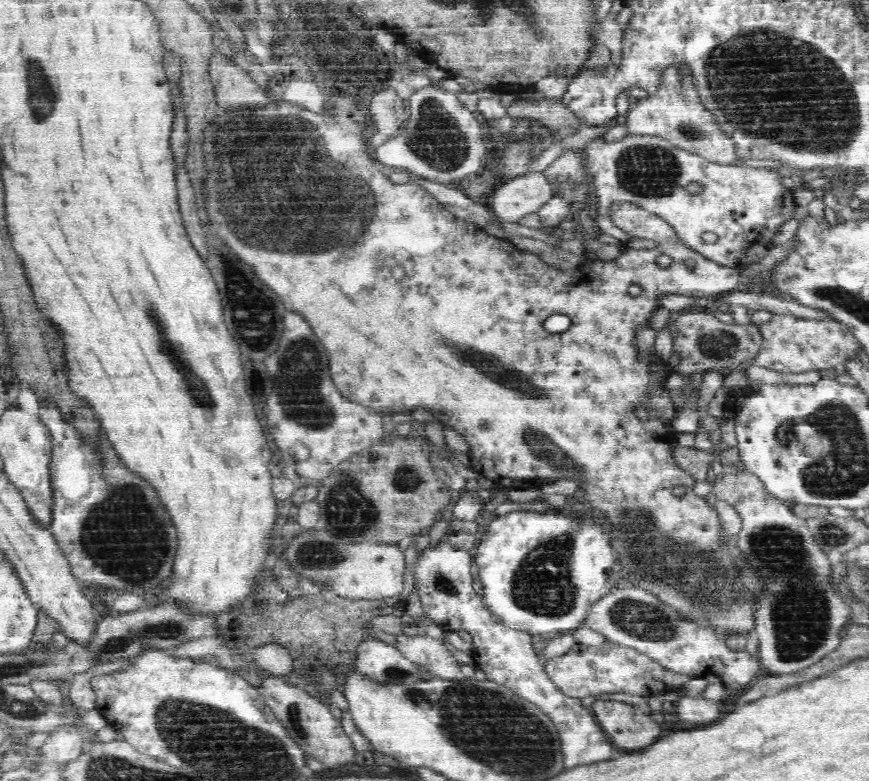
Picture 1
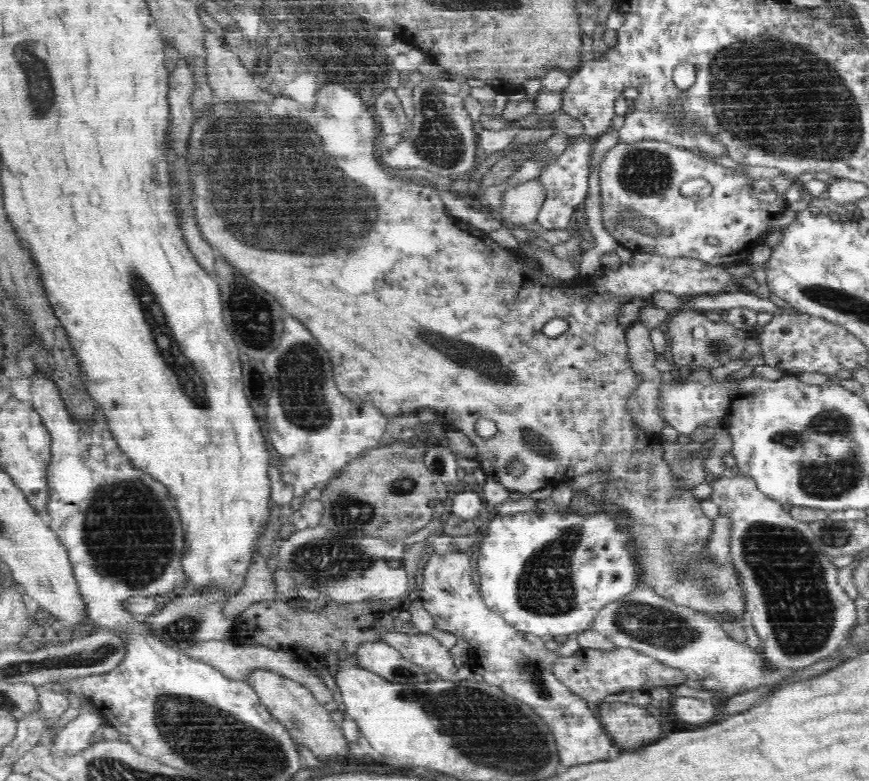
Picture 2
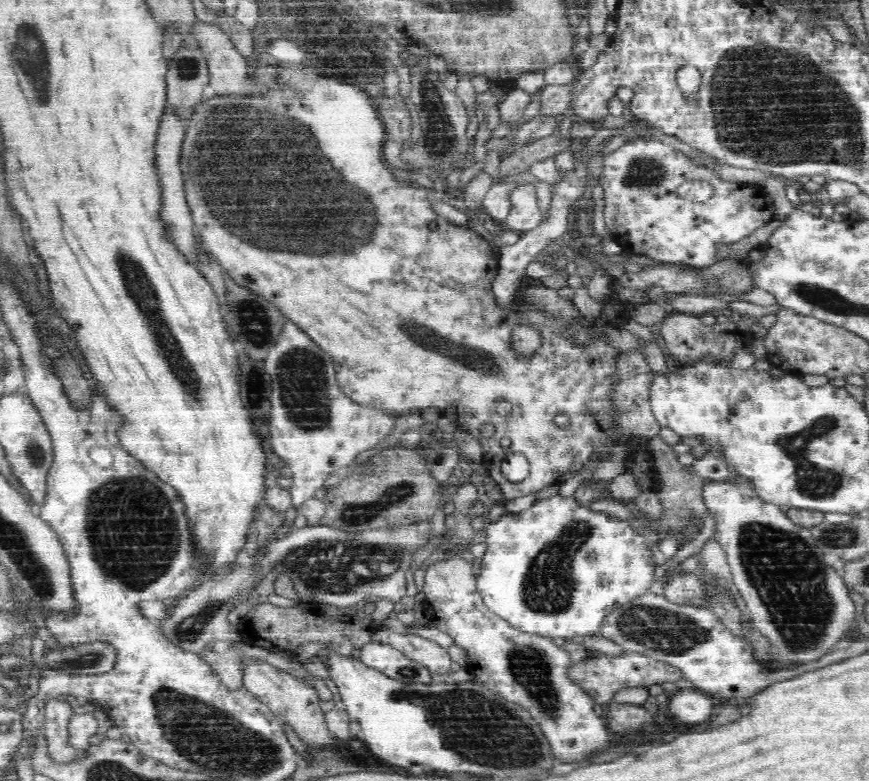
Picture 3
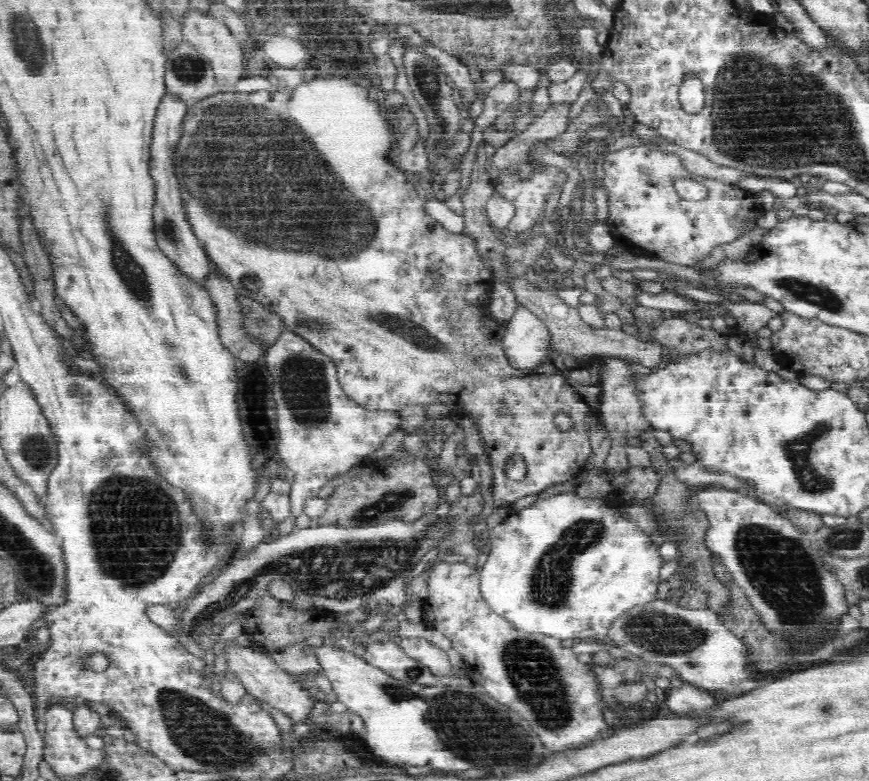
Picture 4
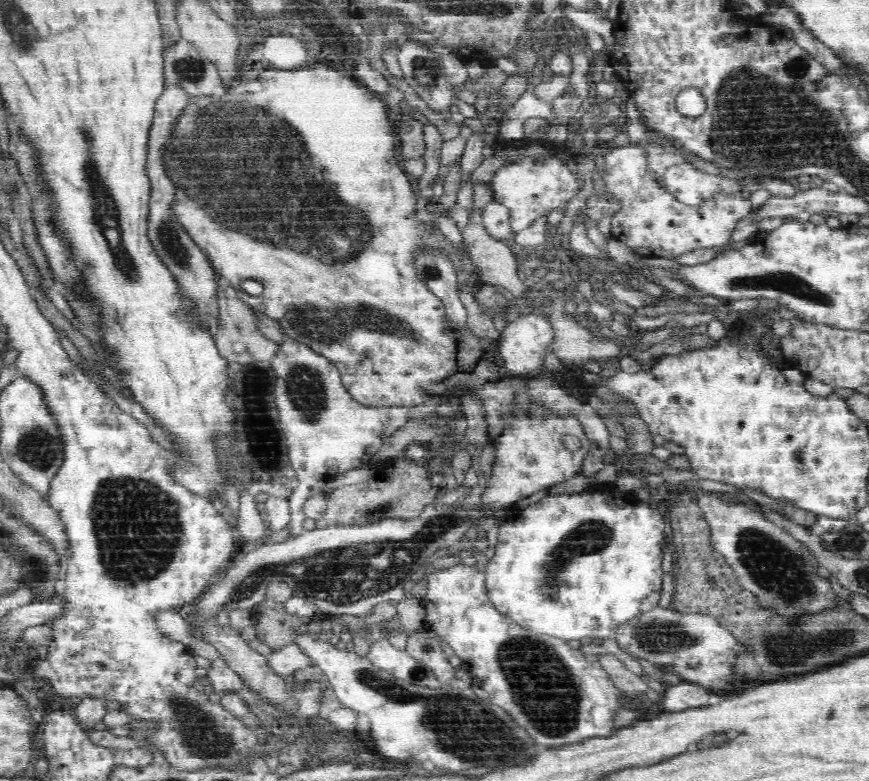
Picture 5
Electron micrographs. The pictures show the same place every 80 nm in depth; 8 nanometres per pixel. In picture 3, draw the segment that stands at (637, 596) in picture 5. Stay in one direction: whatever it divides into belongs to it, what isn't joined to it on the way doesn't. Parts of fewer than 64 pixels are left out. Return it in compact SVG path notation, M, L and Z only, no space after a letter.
M554 495L547 499L536 500L535 503L526 510L522 510L516 514L504 514L496 523L487 523L485 528L487 549L482 556L481 571L476 576L477 589L482 595L485 605L498 616L507 620L515 629L520 629L522 632L540 635L543 637L550 637L553 640L556 638L573 638L577 636L600 636L600 626L604 622L604 618L608 614L612 614L618 606L632 602L640 596L644 596L646 592L650 591L650 586L654 584L654 561L651 560L650 552L646 550L646 538L642 538L635 529L633 529L624 520L612 518L606 513L595 512L588 509L587 506L581 505L574 495L564 497L561 495Z

